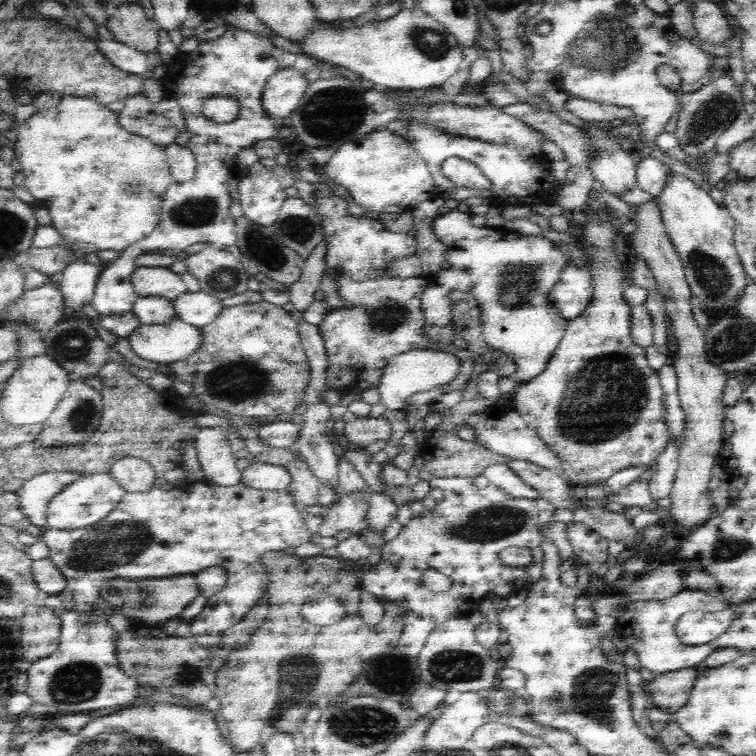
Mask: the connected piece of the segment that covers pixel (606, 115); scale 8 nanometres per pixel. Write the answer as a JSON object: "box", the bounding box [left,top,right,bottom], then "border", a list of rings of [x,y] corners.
{"box":[565,97,636,124],"border":[[[570,97],[565,108],[571,110],[578,118],[582,118],[582,120],[605,124],[610,120],[626,120],[626,122],[631,123],[636,118],[636,113],[634,113],[632,108],[588,102],[579,98]]]}

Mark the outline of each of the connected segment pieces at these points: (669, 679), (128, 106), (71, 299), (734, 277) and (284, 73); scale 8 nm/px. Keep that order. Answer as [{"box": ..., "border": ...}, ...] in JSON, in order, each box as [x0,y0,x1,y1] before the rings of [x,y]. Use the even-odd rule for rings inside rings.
[{"box":[646,667,698,714],"border":[[[695,667],[681,668],[661,674],[646,683],[653,706],[670,714],[675,713],[687,703],[698,675]]]},{"box":[116,95,178,147],"border":[[[144,95],[125,98],[124,106],[117,112],[116,122],[126,132],[151,140],[158,147],[174,144],[178,128],[172,120],[160,113],[158,103]]]},{"box":[60,255,102,313],"border":[[[78,255],[60,274],[60,291],[70,312],[81,313],[81,306],[92,301],[101,276],[102,267],[88,262],[86,256]]]},{"box":[657,173,749,312],"border":[[[678,173],[672,174],[666,188],[657,197],[657,203],[661,210],[661,219],[665,226],[665,234],[671,240],[676,252],[679,254],[684,268],[685,280],[691,291],[691,296],[700,304],[702,311],[722,312],[722,310],[734,310],[749,286],[748,275],[744,271],[744,265],[740,255],[735,249],[733,241],[734,221],[729,212],[716,200],[712,199],[703,187],[697,187],[687,177]]]},{"box":[261,68,309,129],"border":[[[294,68],[278,70],[264,87],[261,103],[277,129],[284,127],[309,86],[303,74]]]}]

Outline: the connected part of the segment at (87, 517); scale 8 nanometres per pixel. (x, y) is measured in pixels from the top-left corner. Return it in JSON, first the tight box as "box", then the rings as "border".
{"box":[46,474,124,529],"border":[[[83,474],[76,482],[68,484],[60,494],[56,494],[48,504],[46,527],[57,529],[77,529],[100,522],[108,516],[112,509],[120,502],[124,490],[109,475]]]}

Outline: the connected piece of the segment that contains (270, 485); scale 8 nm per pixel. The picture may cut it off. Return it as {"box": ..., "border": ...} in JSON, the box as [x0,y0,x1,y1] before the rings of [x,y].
{"box":[241,460,292,492],"border":[[[256,460],[244,469],[241,482],[264,492],[288,491],[292,475],[284,465],[268,464]]]}

